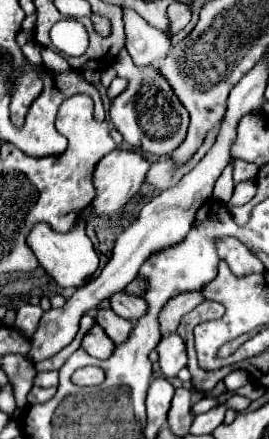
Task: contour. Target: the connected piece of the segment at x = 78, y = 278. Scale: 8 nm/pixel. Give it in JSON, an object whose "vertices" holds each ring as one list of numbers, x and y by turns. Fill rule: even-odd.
{"vertices":[[79,221,79,225,75,225,69,233,51,231,43,223,35,225,35,229,29,233,27,243,33,249,45,273,49,273,59,287,81,287,97,271,97,253,93,249,93,243,85,235,85,221]]}

